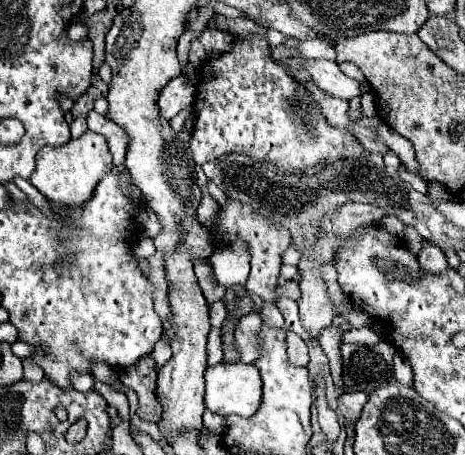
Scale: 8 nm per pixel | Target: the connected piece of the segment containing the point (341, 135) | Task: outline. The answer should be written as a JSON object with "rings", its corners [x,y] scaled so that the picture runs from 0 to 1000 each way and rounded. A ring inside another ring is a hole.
{"rings":[[[551,79],[516,84],[512,92],[503,92],[499,110],[477,119],[477,127],[465,127],[430,145],[434,176],[430,176],[422,229],[417,229],[422,281],[409,308],[417,356],[439,360],[477,338],[516,334],[516,338],[542,343],[555,356],[585,360],[606,378],[649,382],[649,378],[680,378],[701,356],[718,356],[727,347],[783,338],[787,330],[753,290],[705,277],[684,233],[671,224],[667,207],[654,198],[654,189],[637,180],[611,145],[598,145],[589,132],[576,127],[576,105],[581,101],[568,84],[551,84]]]}

